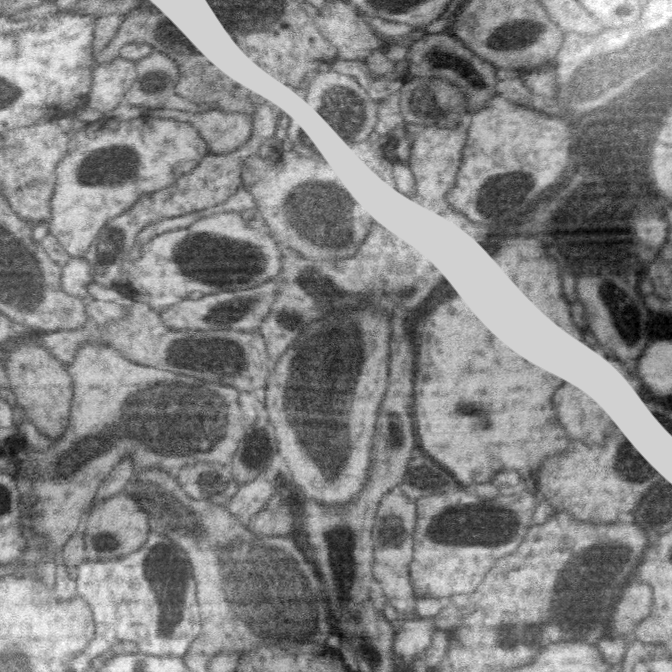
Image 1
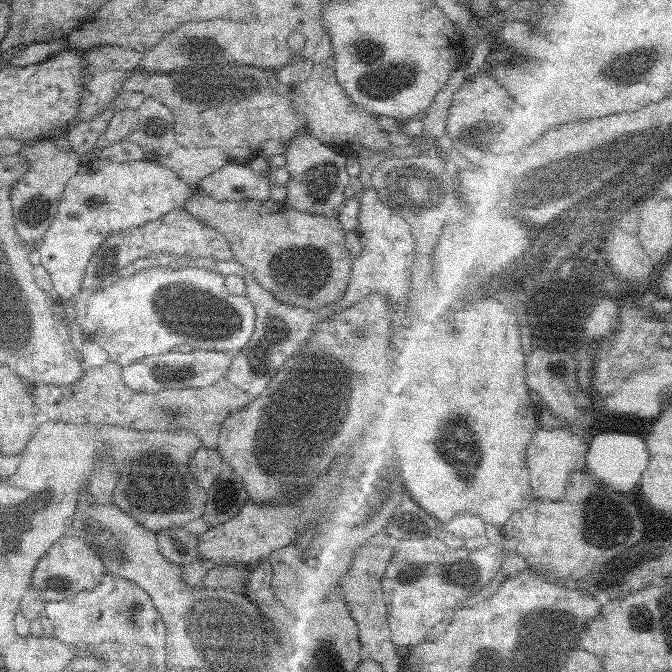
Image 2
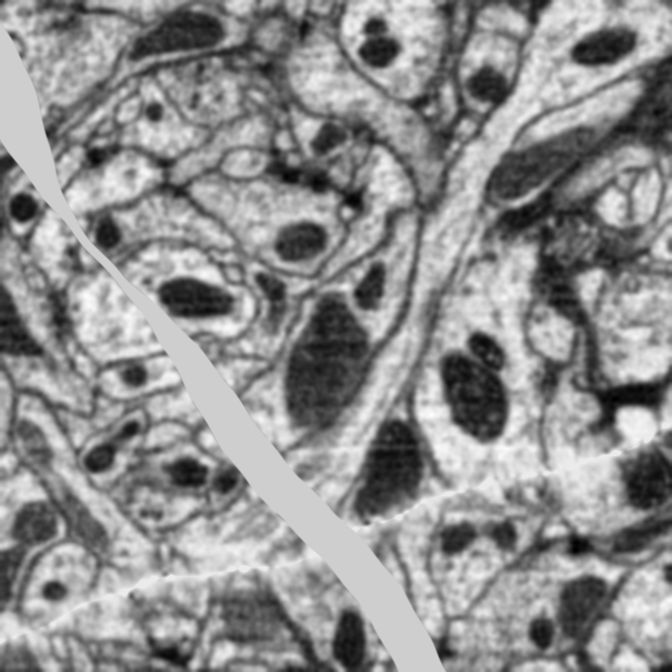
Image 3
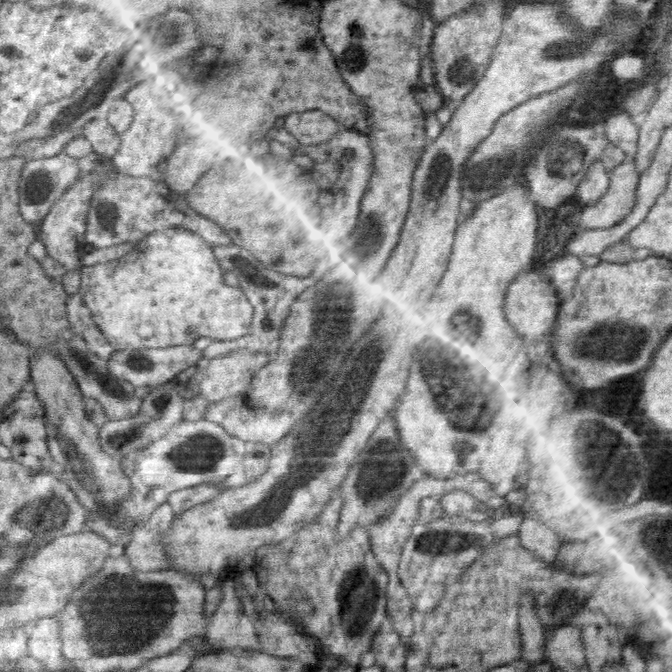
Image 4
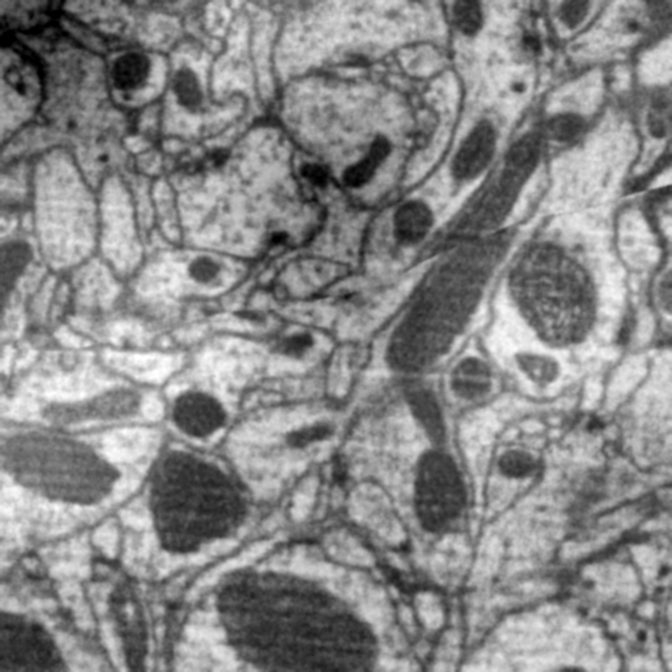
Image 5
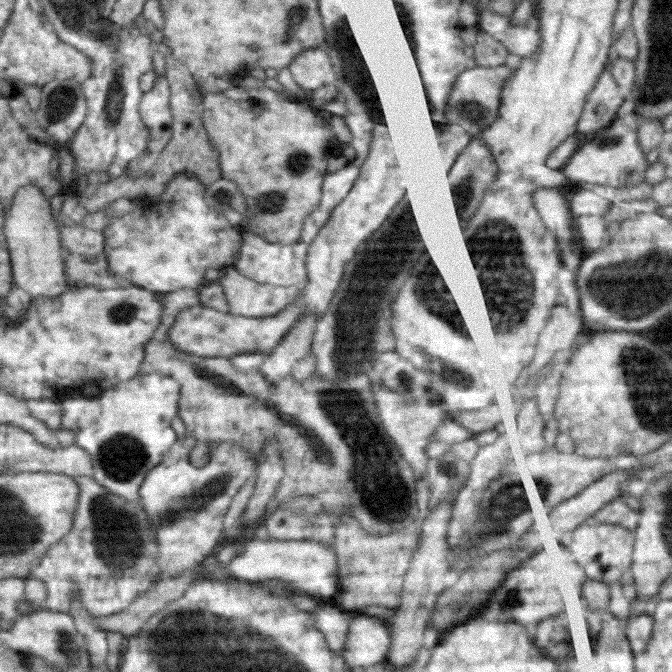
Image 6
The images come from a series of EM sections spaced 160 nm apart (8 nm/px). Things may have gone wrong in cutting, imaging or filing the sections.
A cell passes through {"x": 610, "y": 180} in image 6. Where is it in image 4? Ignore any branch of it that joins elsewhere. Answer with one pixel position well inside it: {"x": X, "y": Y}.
{"x": 613, "y": 208}

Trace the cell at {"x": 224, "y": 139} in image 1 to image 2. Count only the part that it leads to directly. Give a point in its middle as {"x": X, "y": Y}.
{"x": 233, "y": 182}

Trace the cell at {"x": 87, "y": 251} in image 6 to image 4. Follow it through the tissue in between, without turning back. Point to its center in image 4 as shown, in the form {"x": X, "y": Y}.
{"x": 85, "y": 328}

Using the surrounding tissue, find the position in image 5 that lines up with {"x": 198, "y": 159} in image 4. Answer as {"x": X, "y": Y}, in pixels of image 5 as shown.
{"x": 290, "y": 74}

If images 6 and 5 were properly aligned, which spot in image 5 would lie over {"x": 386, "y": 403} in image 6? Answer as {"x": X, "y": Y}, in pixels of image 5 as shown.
{"x": 452, "y": 382}

